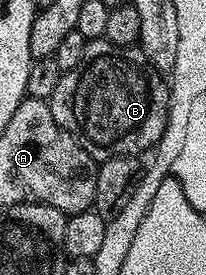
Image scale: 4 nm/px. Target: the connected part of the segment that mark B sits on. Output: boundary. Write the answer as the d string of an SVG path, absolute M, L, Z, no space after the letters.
M103 38L87 42L84 58L80 58L79 64L72 66L72 70L62 73L60 86L56 86L56 94L50 96L48 103L52 118L56 118L58 125L76 138L76 142L95 162L114 156L137 157L140 152L149 153L162 139L170 117L170 86L163 73L150 65L141 47L121 48Z

